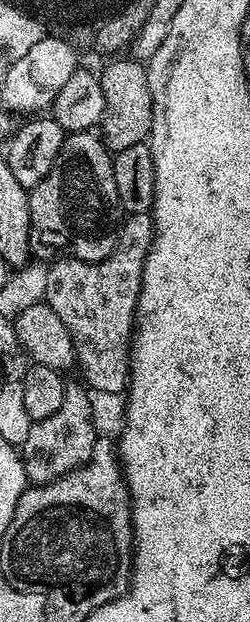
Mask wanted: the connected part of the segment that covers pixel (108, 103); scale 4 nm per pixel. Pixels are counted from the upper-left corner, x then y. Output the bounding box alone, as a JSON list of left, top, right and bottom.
[97,55,154,154]

